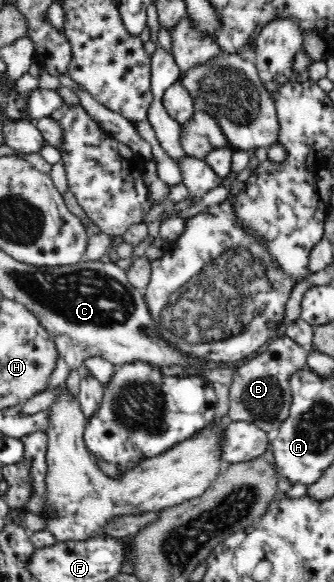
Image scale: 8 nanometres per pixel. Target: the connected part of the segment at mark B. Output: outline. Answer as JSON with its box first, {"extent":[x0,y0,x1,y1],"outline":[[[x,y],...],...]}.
{"extent":[227,332,307,433],"outline":[[[282,332],[269,342],[265,352],[238,367],[237,376],[229,390],[230,409],[227,418],[232,422],[250,422],[266,433],[281,426],[289,414],[291,395],[289,377],[294,370],[306,366],[307,351]]]}

